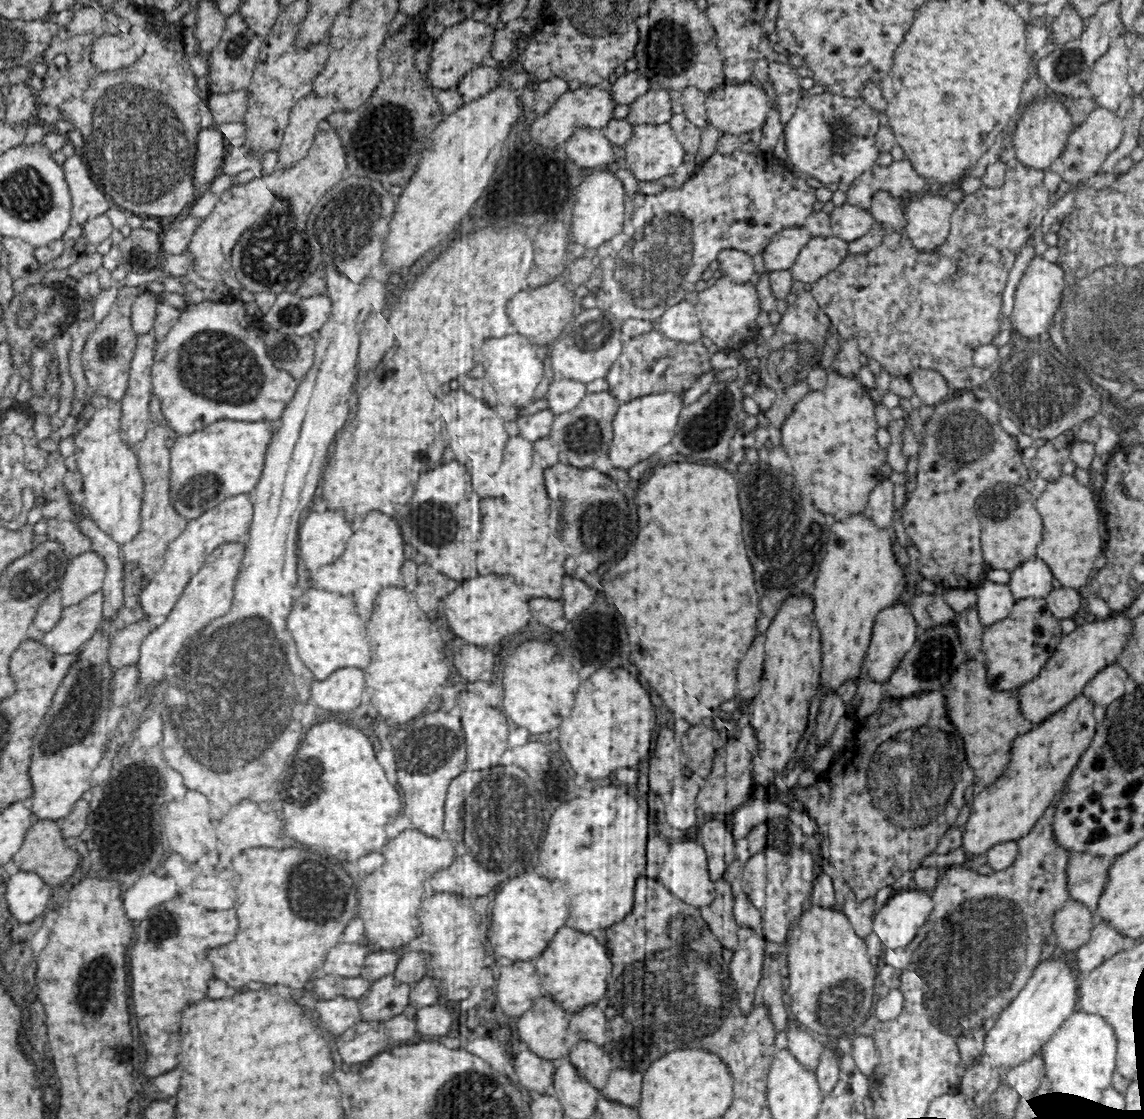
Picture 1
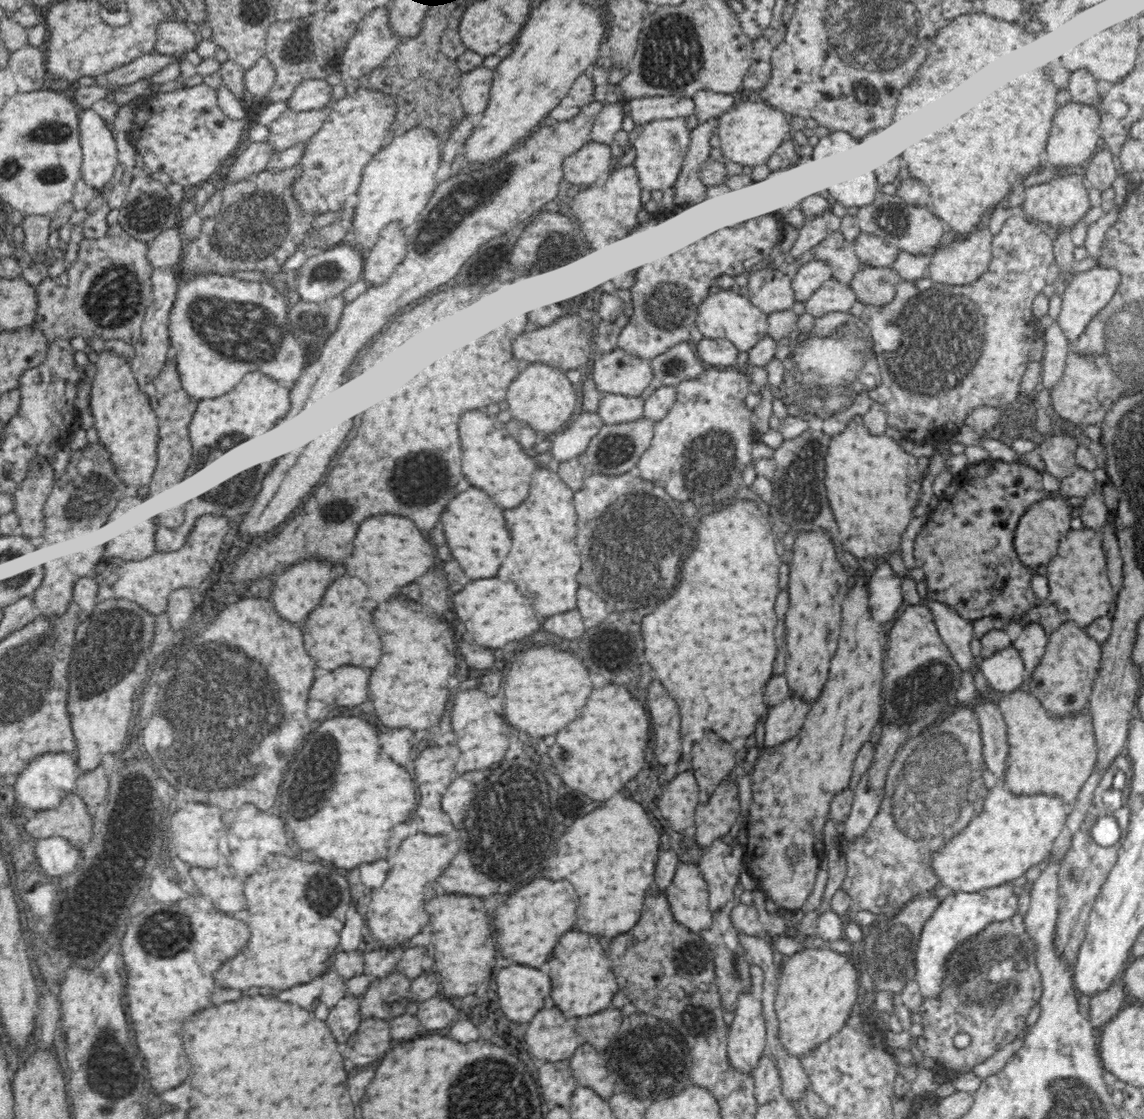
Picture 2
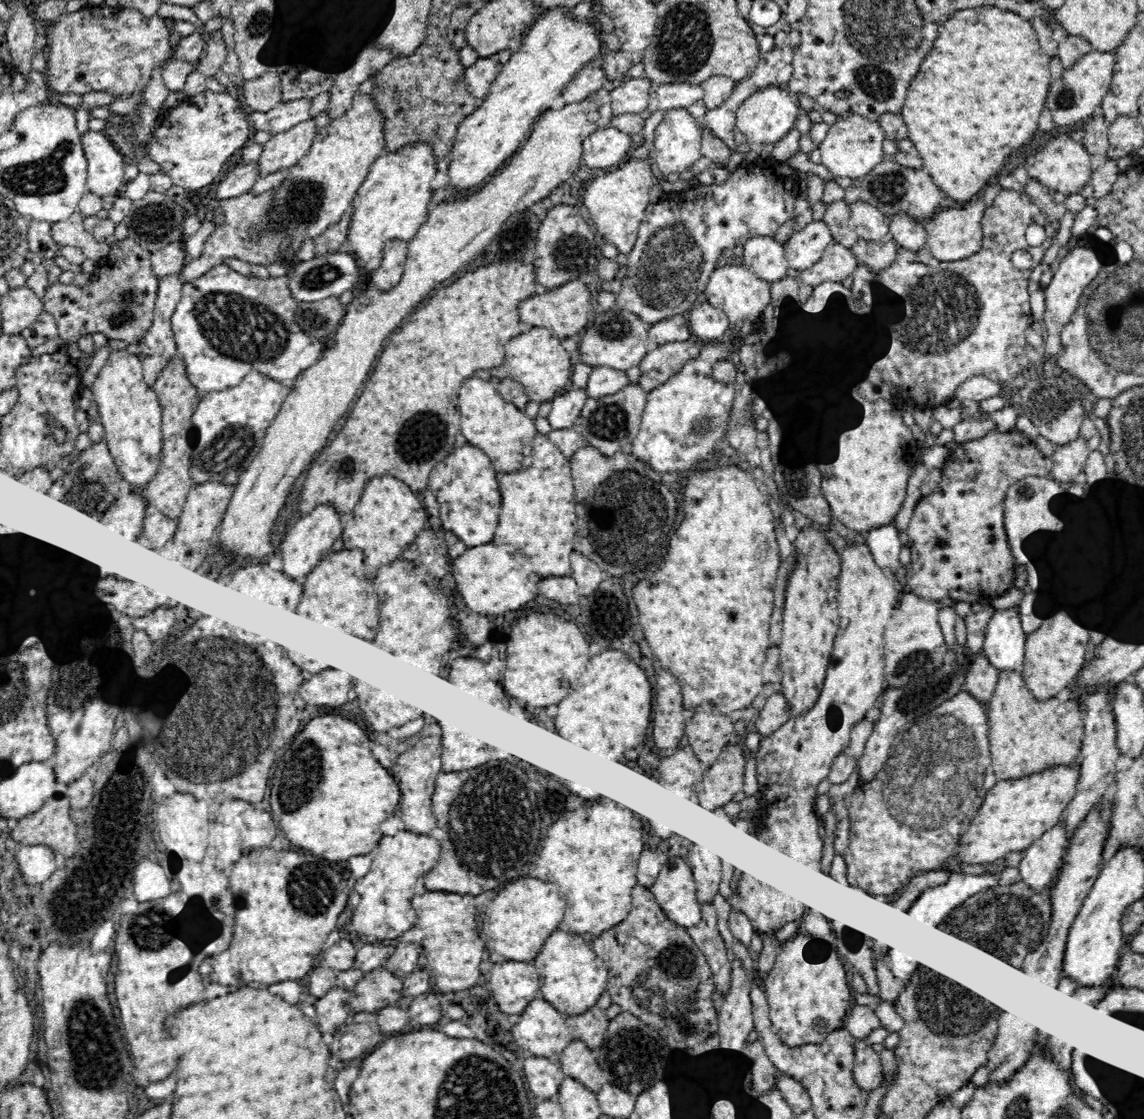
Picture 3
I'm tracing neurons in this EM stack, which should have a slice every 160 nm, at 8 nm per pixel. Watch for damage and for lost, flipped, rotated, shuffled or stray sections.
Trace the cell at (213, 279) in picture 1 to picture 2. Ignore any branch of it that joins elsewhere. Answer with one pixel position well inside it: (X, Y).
(292, 128)

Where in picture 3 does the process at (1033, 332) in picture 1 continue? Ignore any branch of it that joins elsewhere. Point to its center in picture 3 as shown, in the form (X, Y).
(1063, 295)

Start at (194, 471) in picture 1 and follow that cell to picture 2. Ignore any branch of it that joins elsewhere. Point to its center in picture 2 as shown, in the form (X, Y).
(226, 433)

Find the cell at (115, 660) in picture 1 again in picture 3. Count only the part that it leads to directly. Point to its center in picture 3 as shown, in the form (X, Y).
(157, 625)

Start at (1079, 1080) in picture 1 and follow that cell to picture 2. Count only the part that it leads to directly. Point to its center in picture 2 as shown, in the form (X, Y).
(1131, 1046)

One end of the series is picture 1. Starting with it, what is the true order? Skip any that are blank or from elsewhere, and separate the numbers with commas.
1, 3, 2

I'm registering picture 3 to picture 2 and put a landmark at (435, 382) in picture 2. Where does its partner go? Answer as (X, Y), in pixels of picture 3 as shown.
(438, 347)

